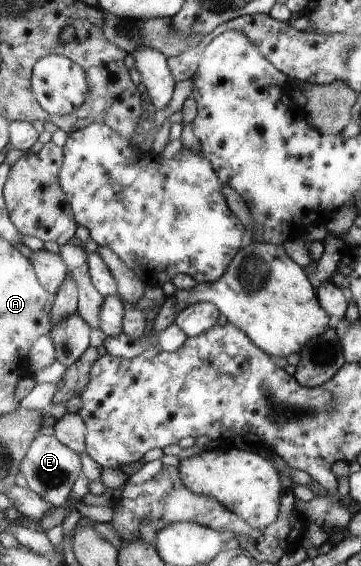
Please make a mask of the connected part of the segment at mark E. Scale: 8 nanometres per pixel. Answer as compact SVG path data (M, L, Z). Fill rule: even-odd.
M49 431L45 432L39 437L33 437L35 441L31 443L30 451L27 452L25 459L21 463L21 472L27 481L28 487L31 491L40 495L49 505L53 507L65 507L72 496L71 487L77 481L79 473L82 471L82 455L73 451L70 447L64 446L55 436L51 435Z

